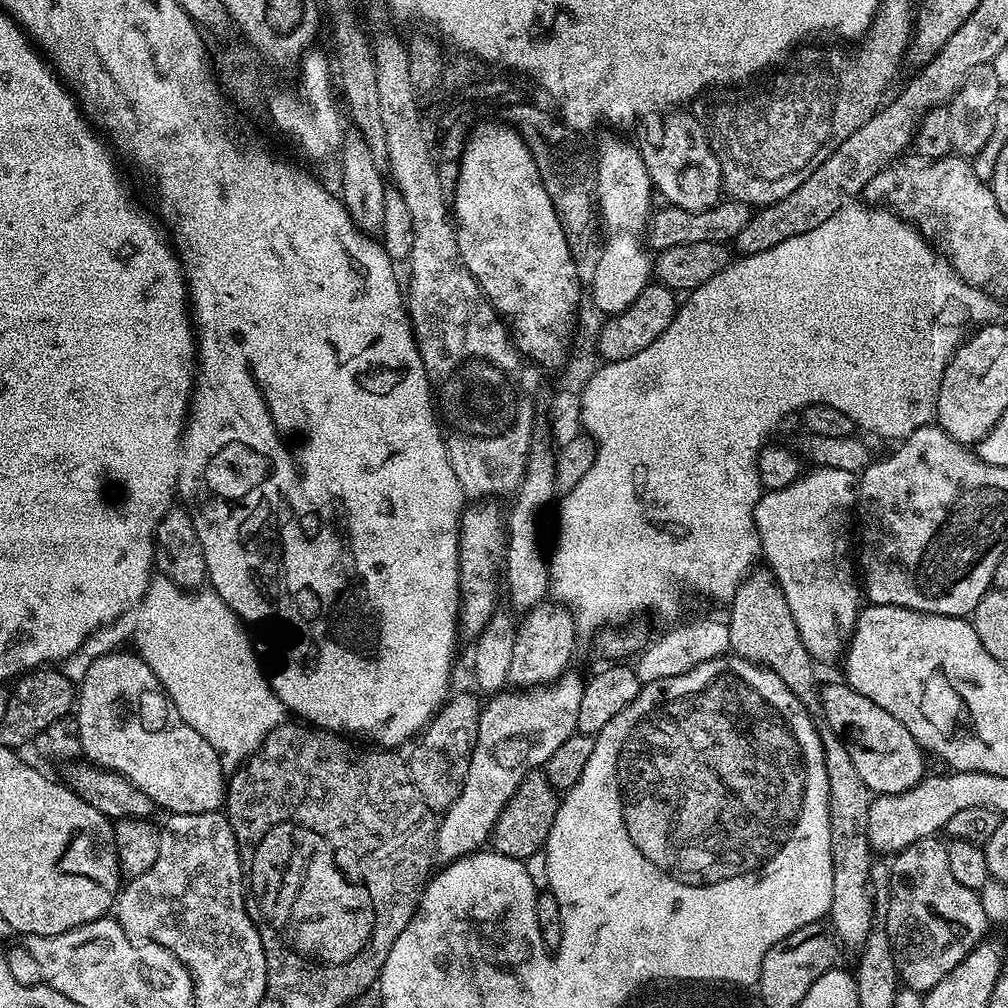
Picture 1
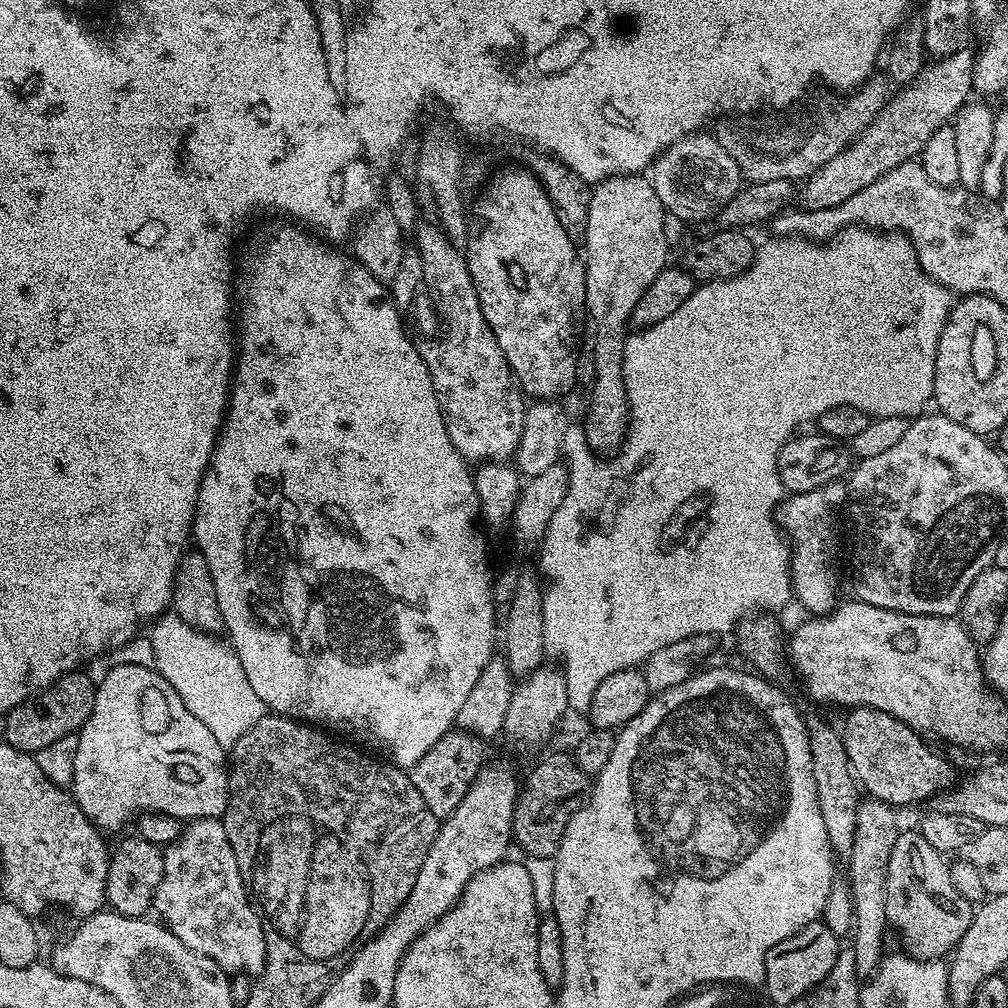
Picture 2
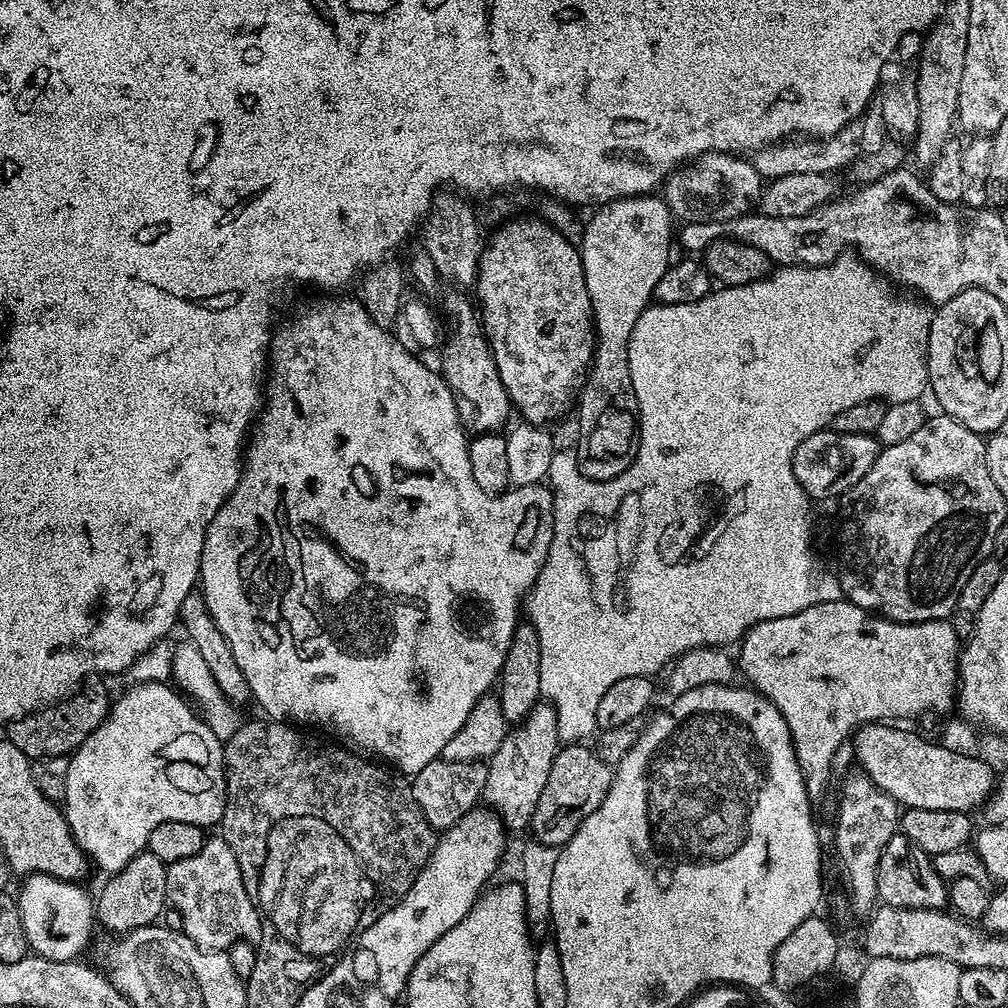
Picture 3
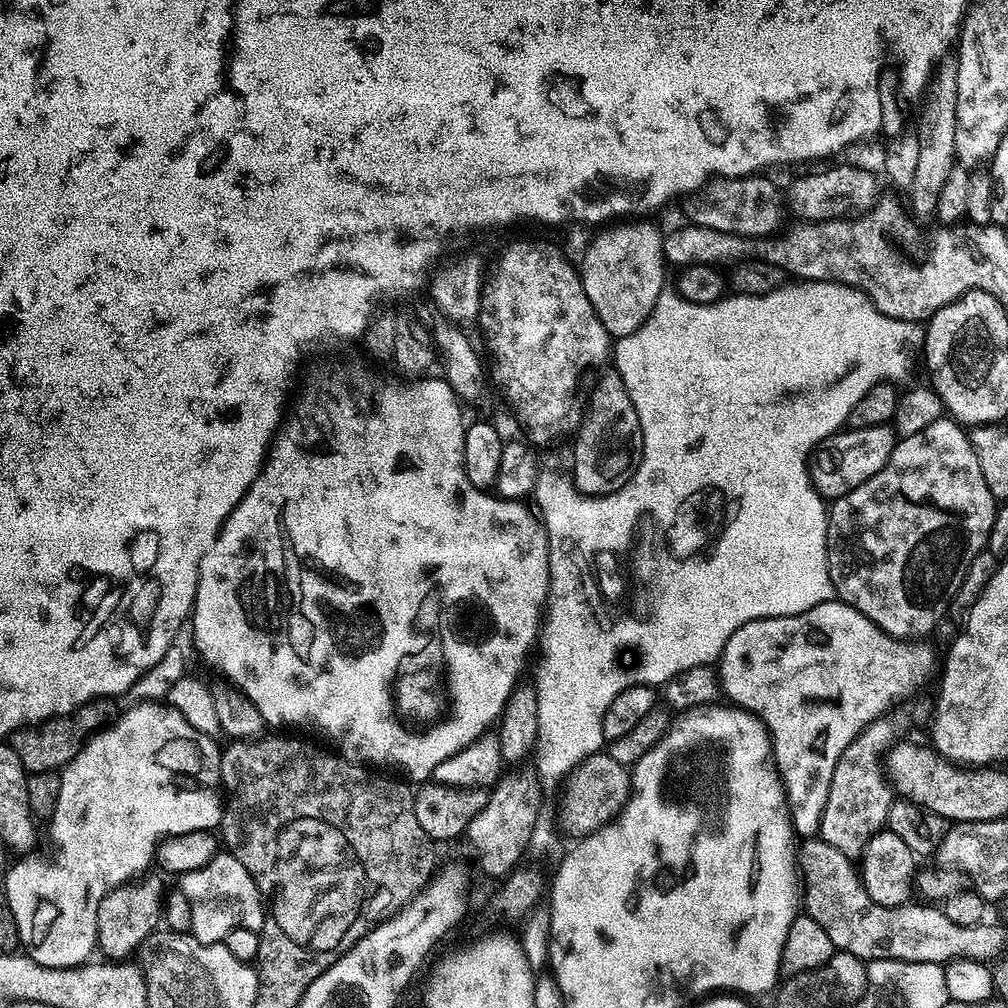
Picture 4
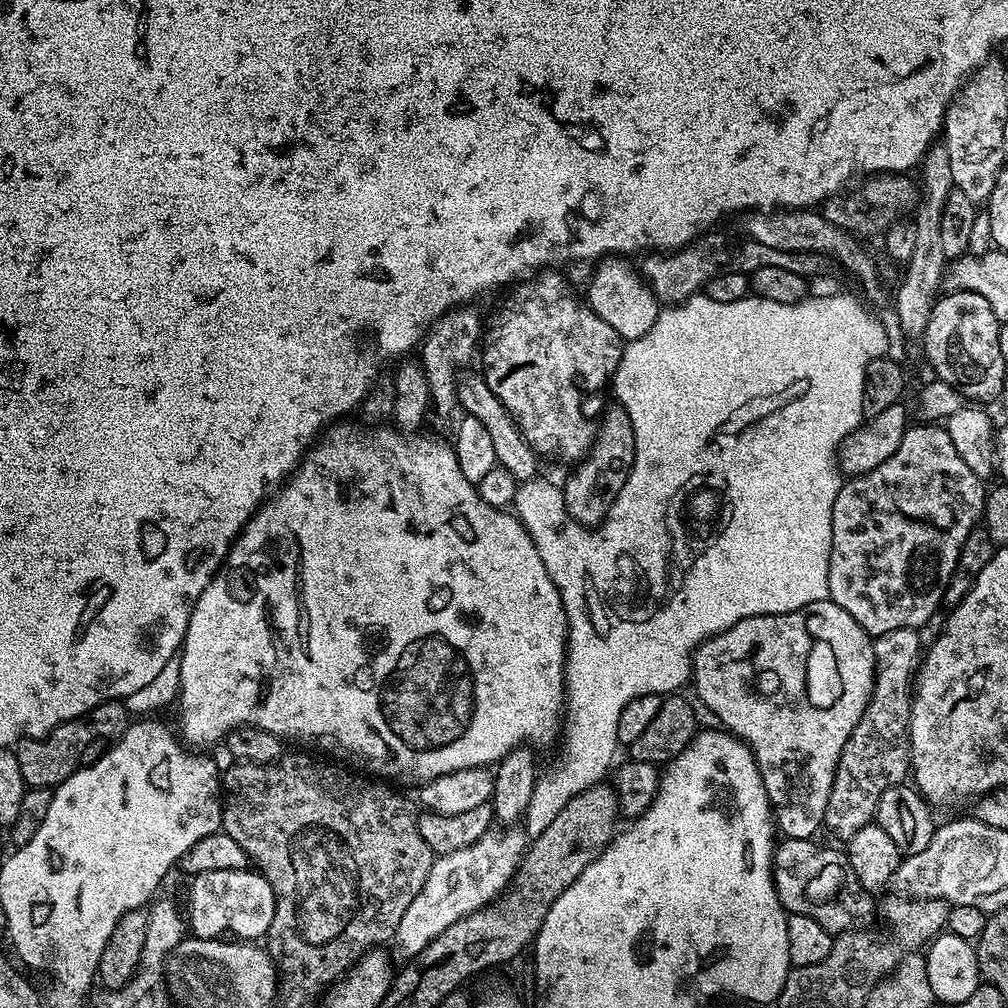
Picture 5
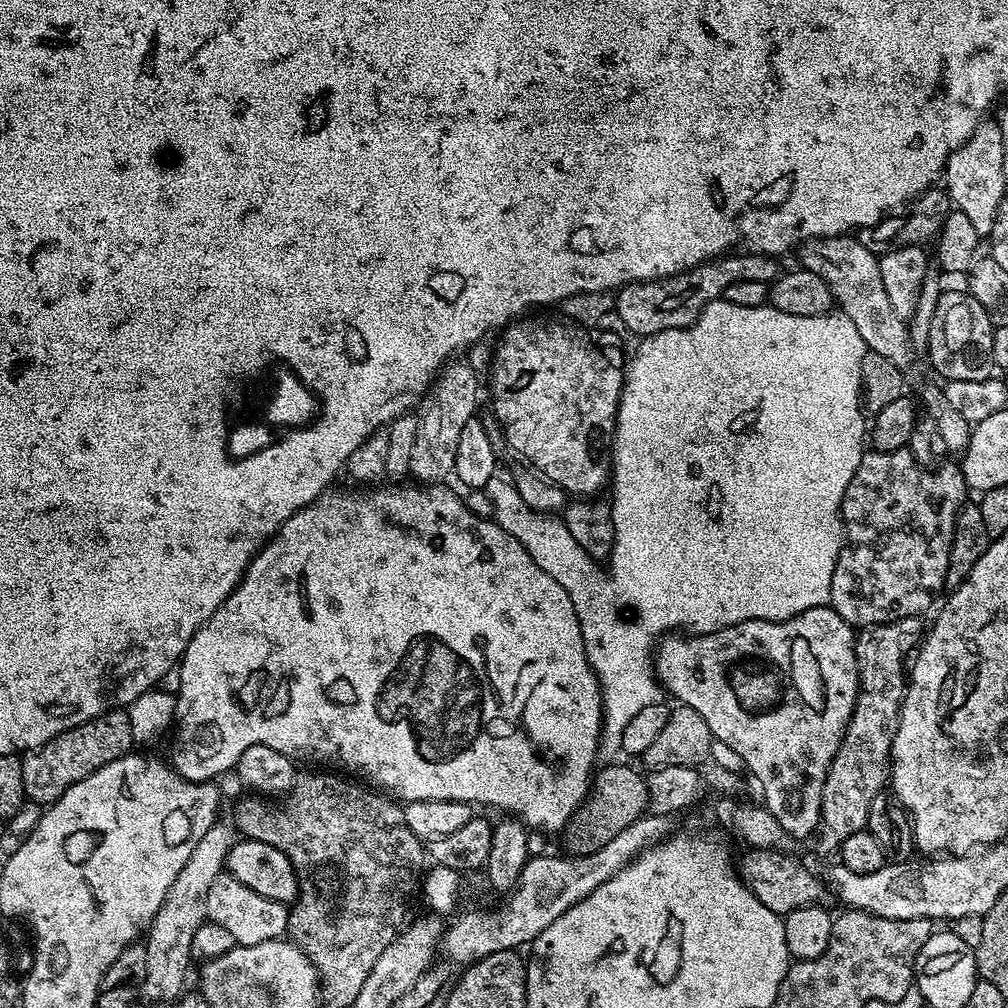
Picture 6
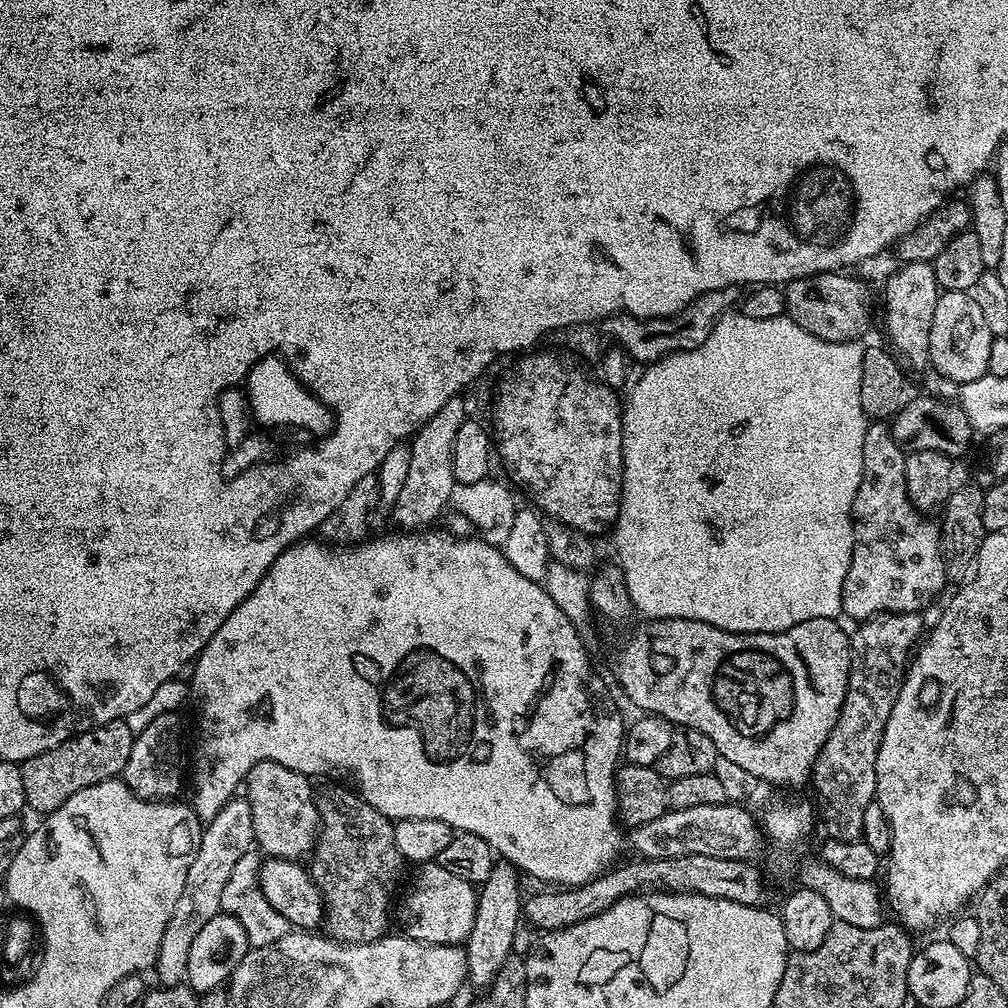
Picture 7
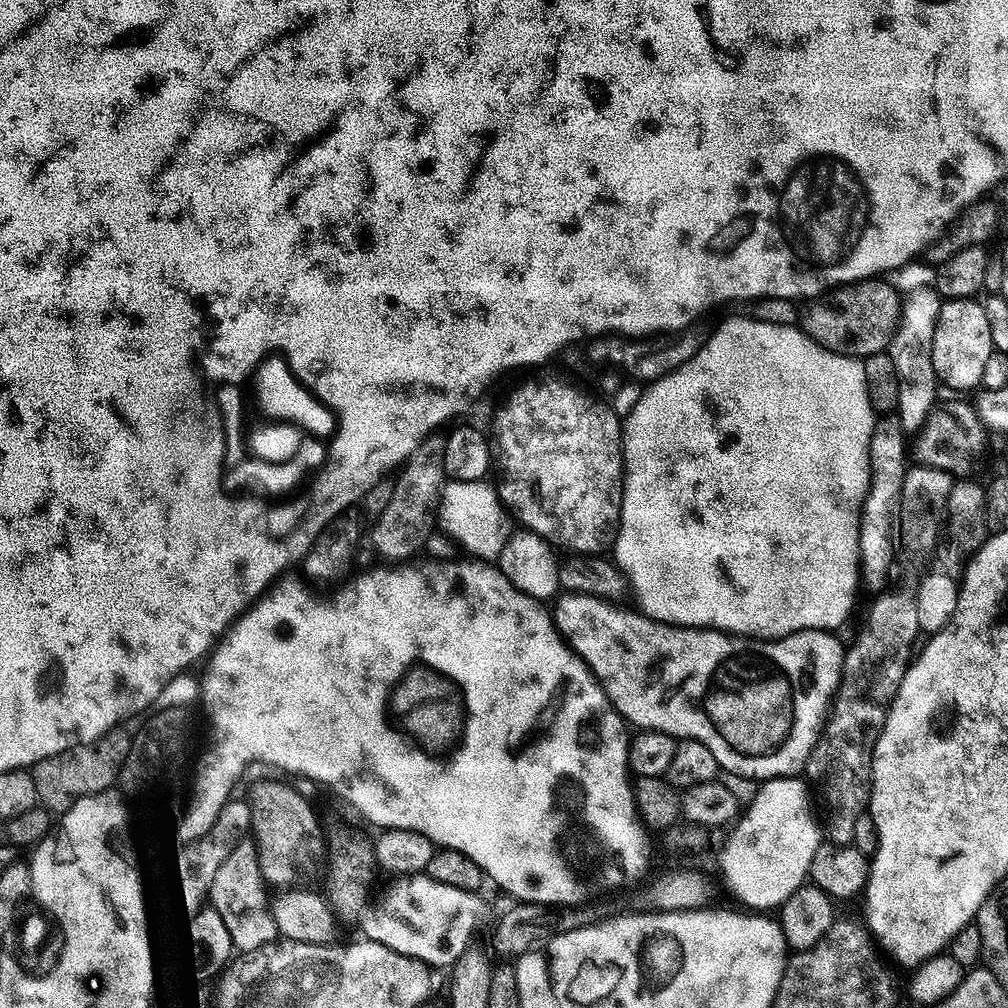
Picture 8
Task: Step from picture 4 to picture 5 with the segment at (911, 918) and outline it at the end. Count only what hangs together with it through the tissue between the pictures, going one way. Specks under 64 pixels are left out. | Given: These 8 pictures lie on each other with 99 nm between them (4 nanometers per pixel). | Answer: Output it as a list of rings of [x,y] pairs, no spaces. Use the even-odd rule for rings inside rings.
[[[781,839],[774,853],[776,893],[780,906],[794,916],[814,918],[822,930],[834,938],[841,932],[869,927],[872,920],[873,893],[868,892],[848,865],[848,857],[836,848],[816,848],[817,841]]]

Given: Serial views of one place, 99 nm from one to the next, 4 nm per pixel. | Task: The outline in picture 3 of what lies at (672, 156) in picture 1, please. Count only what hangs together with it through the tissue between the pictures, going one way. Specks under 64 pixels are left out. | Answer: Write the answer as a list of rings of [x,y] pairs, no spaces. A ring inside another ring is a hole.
[[[705,152],[703,156],[697,156],[696,159],[691,161],[687,166],[677,167],[675,171],[665,179],[662,185],[662,198],[668,203],[668,209],[672,211],[673,217],[675,217],[677,221],[690,224],[693,224],[694,222],[706,222],[709,224],[710,222],[727,222],[730,220],[736,220],[739,216],[745,215],[745,213],[751,209],[748,207],[750,207],[751,204],[753,207],[753,205],[759,201],[762,191],[762,177],[759,170],[753,166],[753,163],[750,163],[747,159],[746,161],[739,160],[740,158],[739,155],[729,154],[727,152]]]

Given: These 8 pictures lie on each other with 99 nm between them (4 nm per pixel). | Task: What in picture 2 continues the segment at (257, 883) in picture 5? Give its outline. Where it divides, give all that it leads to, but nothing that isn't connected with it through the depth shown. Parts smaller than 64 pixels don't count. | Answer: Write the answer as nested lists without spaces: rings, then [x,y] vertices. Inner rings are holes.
[[[219,819],[191,821],[180,837],[164,848],[164,873],[156,891],[154,912],[186,947],[210,958],[225,973],[245,972],[248,978],[255,978],[264,968],[262,916],[250,899],[238,870],[238,858],[234,858]]]

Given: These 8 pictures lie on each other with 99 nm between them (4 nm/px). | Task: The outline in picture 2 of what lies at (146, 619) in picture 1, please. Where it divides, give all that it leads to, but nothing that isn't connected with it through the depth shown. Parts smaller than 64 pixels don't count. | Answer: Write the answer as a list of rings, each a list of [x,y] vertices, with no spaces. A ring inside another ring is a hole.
[[[175,614],[161,615],[151,628],[152,656],[156,659],[156,671],[162,678],[166,678],[166,682],[170,682],[172,691],[179,694],[182,702],[186,702],[190,714],[194,714],[194,718],[198,718],[198,722],[202,722],[202,726],[206,726],[206,730],[210,730],[210,734],[214,734],[220,744],[233,745],[238,738],[242,738],[242,734],[246,734],[246,730],[250,730],[250,726],[254,726],[254,722],[266,715],[262,698],[254,694],[254,686],[250,686],[246,670],[242,670],[242,662],[236,656],[236,650],[231,643],[223,639],[220,641],[215,635],[199,632],[194,626],[182,622],[182,618]]]

